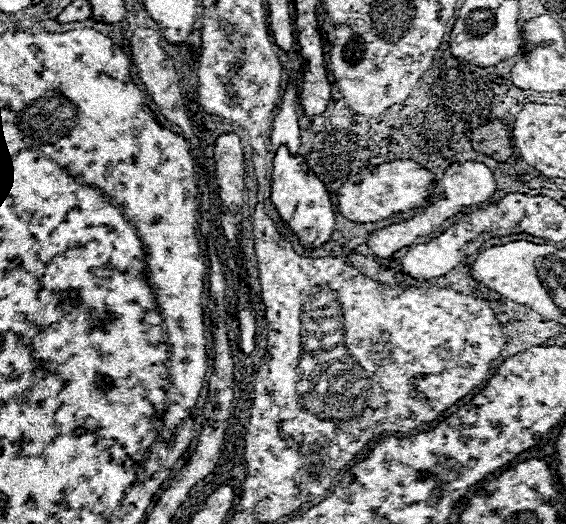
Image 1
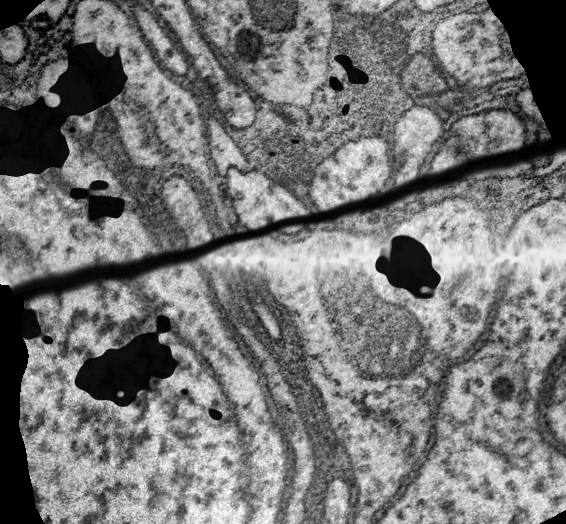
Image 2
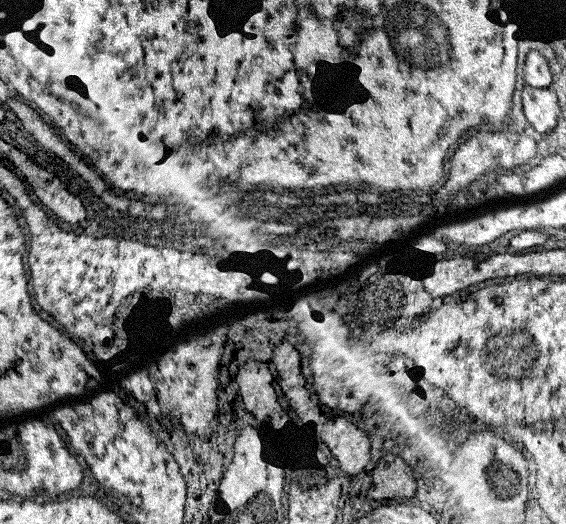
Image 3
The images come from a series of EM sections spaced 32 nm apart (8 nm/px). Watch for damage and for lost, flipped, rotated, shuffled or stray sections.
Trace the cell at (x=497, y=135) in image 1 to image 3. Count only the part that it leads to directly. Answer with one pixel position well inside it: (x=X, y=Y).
(x=394, y=480)

